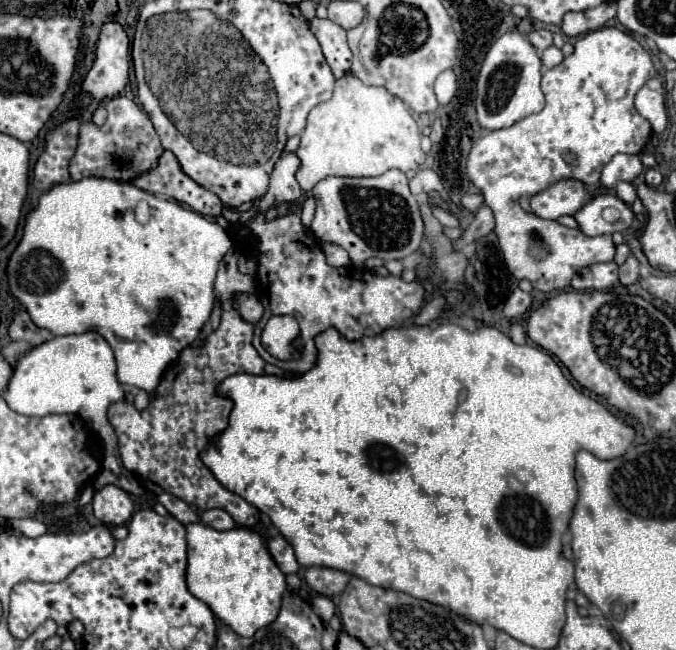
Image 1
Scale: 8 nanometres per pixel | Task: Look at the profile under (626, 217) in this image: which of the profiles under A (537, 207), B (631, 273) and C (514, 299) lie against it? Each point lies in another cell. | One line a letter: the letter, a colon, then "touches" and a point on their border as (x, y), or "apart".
A: touches (582, 205)
B: apart
C: apart

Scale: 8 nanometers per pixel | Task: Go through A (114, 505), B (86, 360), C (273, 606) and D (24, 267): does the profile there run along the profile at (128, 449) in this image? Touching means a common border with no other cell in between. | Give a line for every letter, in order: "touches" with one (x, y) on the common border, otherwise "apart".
A: apart
B: touches (117, 438)
C: touches (242, 526)
D: touches (216, 273)

